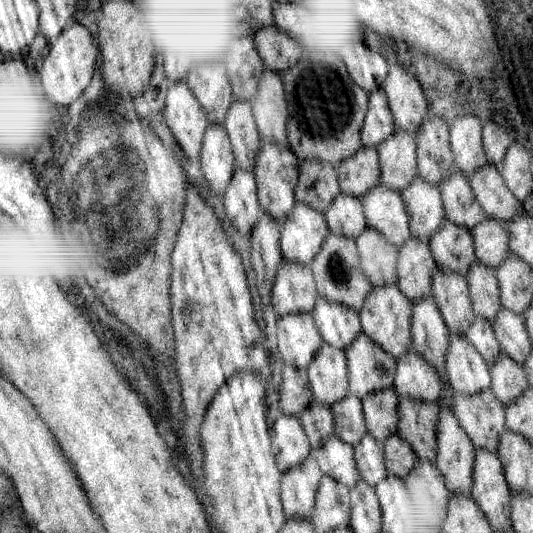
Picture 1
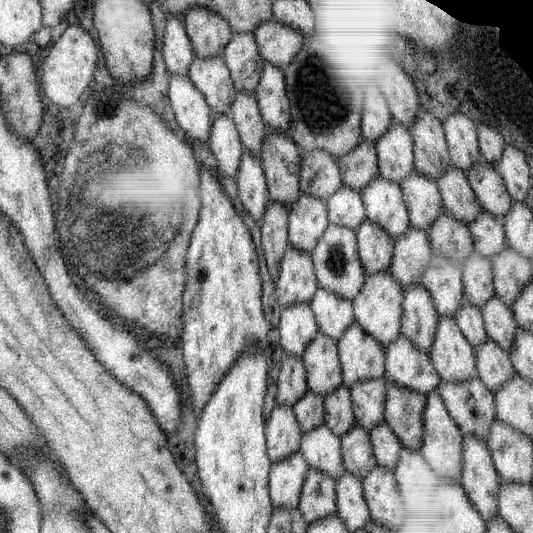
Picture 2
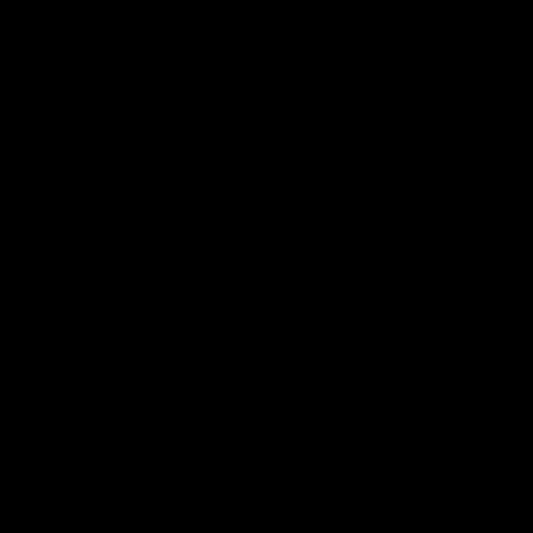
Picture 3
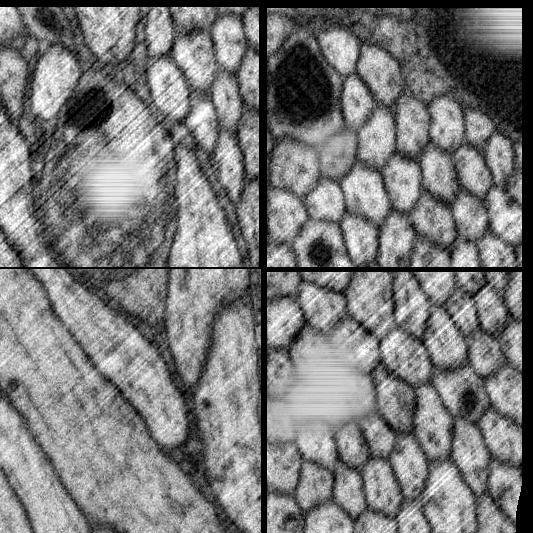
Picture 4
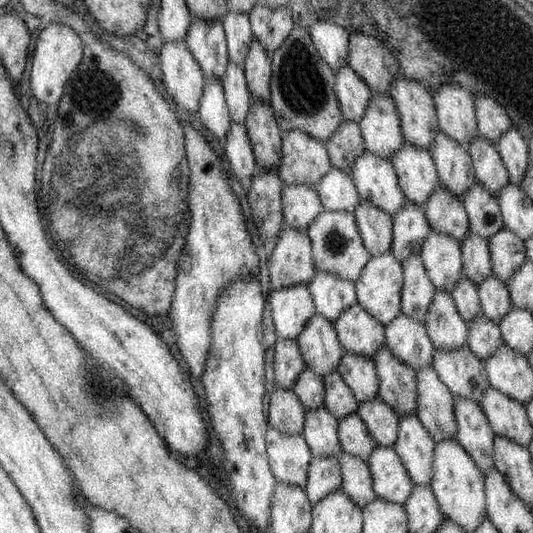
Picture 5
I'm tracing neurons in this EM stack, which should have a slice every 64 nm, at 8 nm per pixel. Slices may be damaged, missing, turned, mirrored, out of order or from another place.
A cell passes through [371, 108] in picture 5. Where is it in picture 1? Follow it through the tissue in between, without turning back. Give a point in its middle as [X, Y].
[397, 155]

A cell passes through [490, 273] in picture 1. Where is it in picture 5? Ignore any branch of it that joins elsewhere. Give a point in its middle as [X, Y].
[476, 265]

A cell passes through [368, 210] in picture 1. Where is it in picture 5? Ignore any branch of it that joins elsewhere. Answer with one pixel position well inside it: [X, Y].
[374, 178]

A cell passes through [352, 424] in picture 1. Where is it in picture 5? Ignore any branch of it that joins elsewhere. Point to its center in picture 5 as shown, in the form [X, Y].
[339, 400]

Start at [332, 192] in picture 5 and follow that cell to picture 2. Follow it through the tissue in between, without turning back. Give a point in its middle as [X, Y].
[345, 208]

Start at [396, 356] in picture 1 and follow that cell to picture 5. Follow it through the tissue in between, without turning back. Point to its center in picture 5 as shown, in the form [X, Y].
[378, 289]

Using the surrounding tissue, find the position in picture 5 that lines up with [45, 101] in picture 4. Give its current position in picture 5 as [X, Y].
[48, 80]

